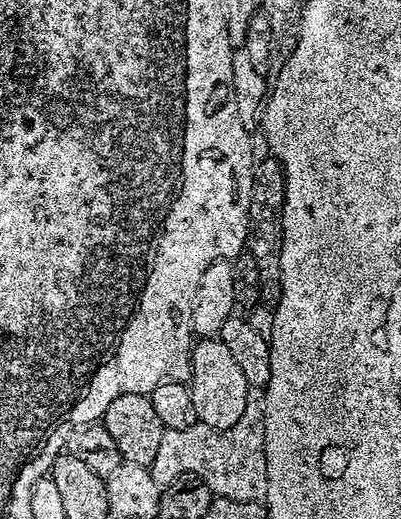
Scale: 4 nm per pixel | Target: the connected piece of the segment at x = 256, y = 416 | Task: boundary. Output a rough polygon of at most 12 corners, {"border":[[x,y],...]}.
{"border":[[264,410],[236,426],[165,429],[159,486],[198,476],[236,502],[268,494]]}

